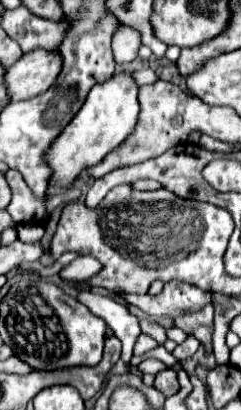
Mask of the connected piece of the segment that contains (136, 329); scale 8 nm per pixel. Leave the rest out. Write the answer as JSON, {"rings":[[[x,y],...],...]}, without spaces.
{"rings":[[[90,289],[78,291],[78,301],[84,303],[94,315],[102,317],[106,325],[114,331],[114,335],[122,341],[122,361],[130,365],[132,347],[140,335],[140,325],[134,315],[128,313],[128,309],[120,303],[116,303],[112,297],[102,297],[92,293]]]}

